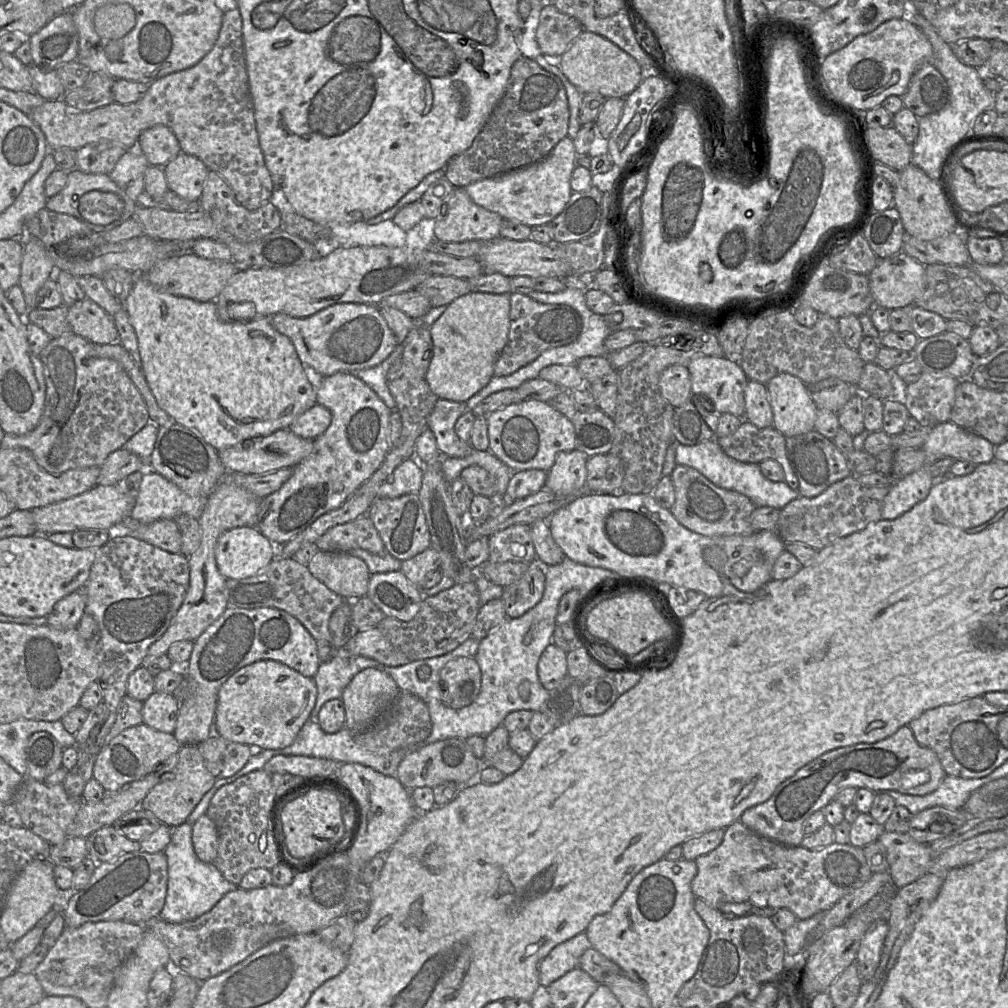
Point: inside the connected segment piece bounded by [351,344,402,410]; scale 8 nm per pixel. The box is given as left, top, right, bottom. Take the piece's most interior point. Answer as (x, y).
(375, 377)

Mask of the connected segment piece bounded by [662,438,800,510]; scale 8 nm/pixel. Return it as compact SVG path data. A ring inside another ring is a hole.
M716 438L693 446L673 441L666 451L662 476L671 476L676 465L685 465L696 469L714 485L745 495L756 507L767 506L781 510L800 496L799 492L792 490L785 481L773 482L765 478L758 464L744 463L729 457L722 450Z

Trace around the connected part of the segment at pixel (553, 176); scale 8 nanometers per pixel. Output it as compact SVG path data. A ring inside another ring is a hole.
M561 139L548 156L528 166L470 183L465 187L477 205L530 227L545 225L558 216L570 199L570 181L577 166L578 154L573 139Z

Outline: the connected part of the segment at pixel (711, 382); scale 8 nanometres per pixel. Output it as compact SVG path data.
M699 356L694 357L688 363L687 368L690 373L693 395L707 398L718 415L730 413L742 419L744 418L744 391L749 379L737 359L730 359L725 356Z

